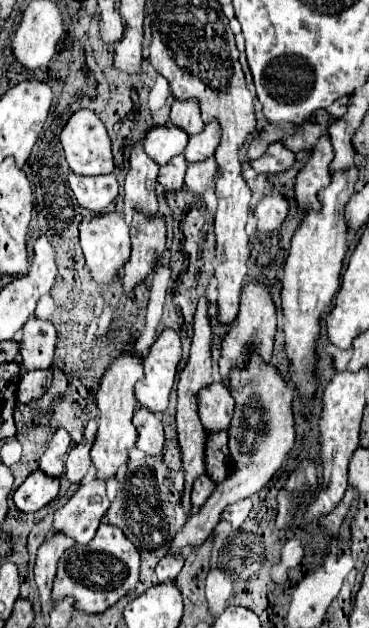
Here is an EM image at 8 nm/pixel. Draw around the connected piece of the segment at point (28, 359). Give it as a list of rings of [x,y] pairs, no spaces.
[[[32,317],[26,321],[20,339],[20,357],[24,371],[48,369],[56,349],[56,329],[50,321]]]

